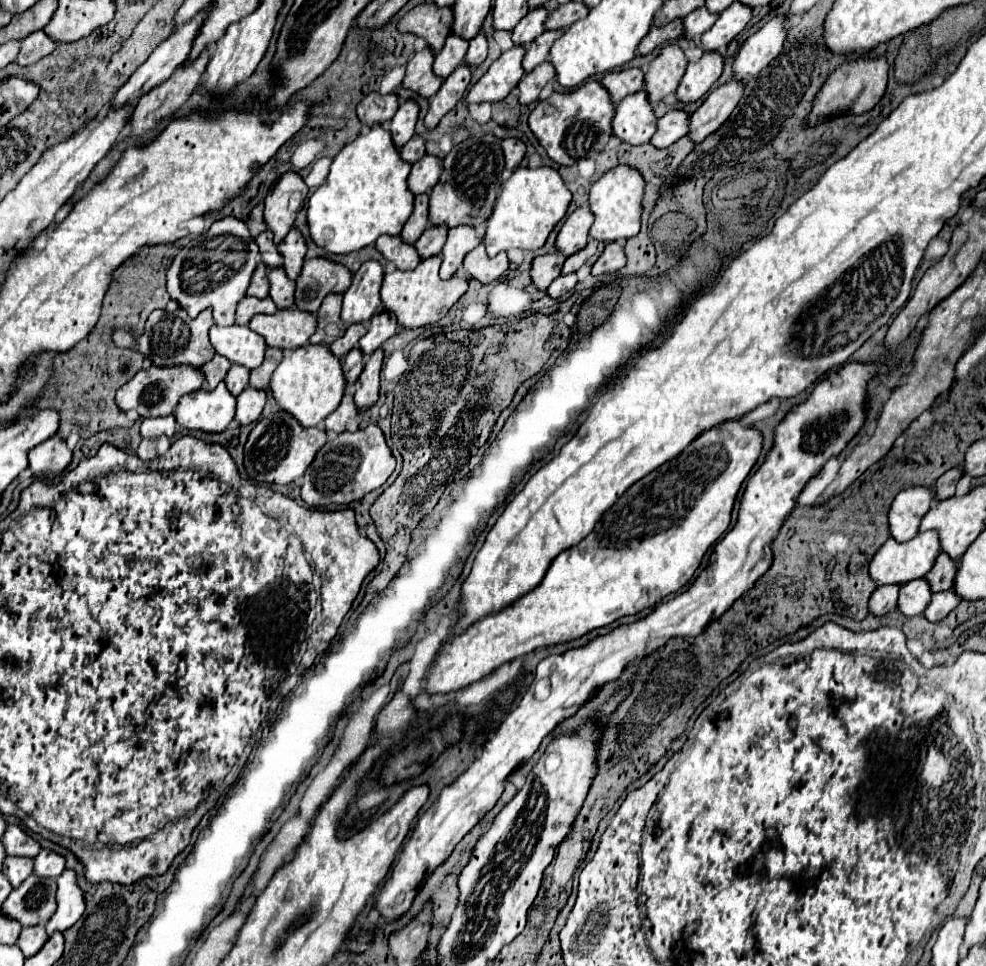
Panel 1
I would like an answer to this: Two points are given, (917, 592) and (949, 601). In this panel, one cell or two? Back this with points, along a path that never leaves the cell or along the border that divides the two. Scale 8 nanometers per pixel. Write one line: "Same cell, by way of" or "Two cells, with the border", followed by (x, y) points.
Two cells, with the border (922, 614), (925, 611), (927, 604), (931, 601), (932, 593)

